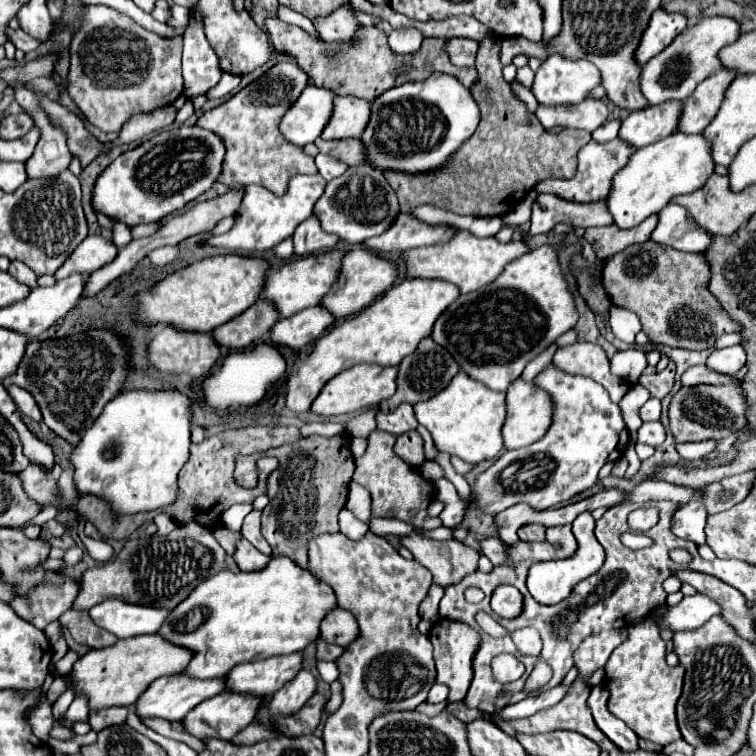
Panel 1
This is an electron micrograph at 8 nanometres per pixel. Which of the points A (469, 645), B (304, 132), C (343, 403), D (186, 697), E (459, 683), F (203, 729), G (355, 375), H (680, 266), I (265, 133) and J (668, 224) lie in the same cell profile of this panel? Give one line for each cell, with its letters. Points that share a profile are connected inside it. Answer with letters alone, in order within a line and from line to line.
A E
B
C G
D
F
H
I
J

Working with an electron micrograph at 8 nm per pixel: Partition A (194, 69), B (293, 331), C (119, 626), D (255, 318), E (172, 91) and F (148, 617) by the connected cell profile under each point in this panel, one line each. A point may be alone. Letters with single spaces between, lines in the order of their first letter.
A
B
C F
D
E

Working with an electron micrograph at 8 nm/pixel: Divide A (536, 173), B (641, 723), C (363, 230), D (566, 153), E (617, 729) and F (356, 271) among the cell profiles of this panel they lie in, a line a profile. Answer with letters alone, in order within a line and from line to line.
A D
B
C
E
F

